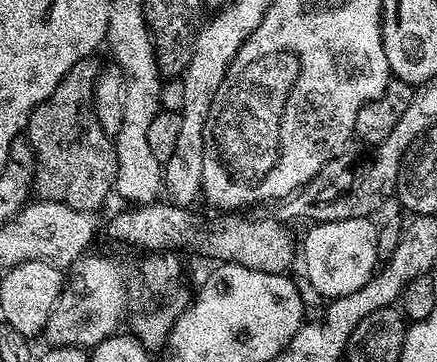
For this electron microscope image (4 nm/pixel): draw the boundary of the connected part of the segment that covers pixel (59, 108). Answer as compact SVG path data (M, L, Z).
M98 57L82 58L57 84L54 92L41 104L33 108L25 127L25 137L35 153L35 178L33 181L33 194L41 202L60 202L74 210L88 212L98 211L98 206L115 189L115 177L118 164L115 155L115 143L109 137L99 118L95 115L92 102L97 89L95 77L99 74Z

